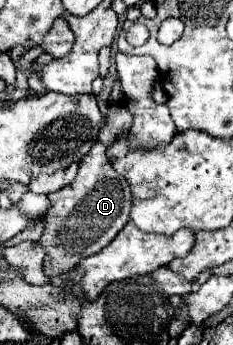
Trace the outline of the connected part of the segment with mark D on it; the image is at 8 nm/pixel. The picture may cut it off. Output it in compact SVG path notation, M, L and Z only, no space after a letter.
M95 142L79 162L79 172L71 184L49 194L49 210L43 216L45 228L37 244L43 246L43 272L53 278L77 266L79 260L103 250L127 224L131 210L131 188L127 180L107 162L107 146Z

